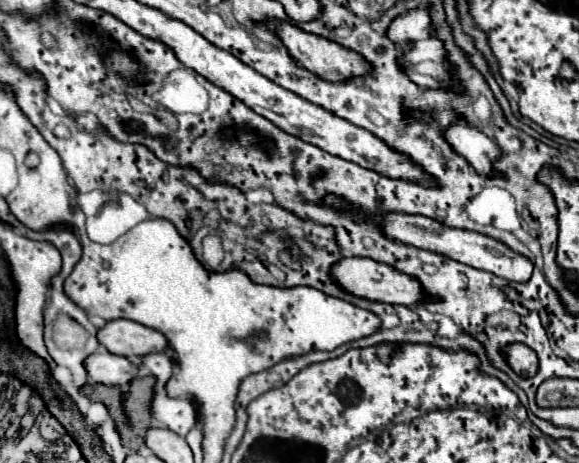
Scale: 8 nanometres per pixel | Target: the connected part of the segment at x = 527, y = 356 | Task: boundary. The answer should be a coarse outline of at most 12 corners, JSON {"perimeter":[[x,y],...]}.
{"perimeter":[[523,343],[503,349],[507,365],[523,377],[537,373],[537,355]]}

